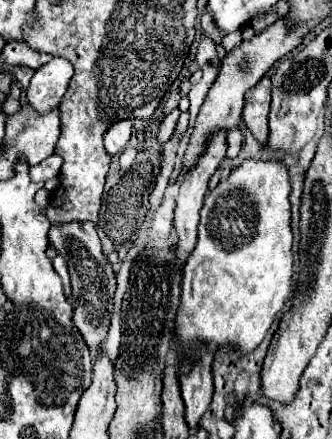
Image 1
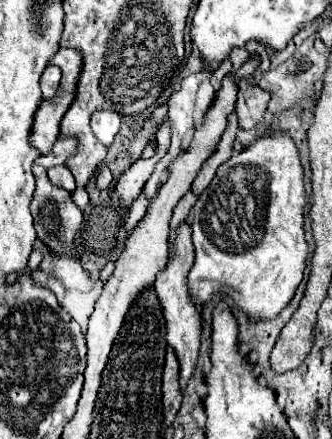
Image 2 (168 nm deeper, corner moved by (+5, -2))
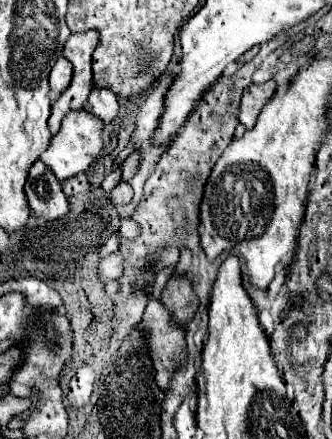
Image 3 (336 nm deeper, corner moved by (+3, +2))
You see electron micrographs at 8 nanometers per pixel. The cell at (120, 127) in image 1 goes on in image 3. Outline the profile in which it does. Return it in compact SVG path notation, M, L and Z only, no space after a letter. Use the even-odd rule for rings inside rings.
M93 86L87 102L89 102L91 114L95 114L97 118L101 118L103 122L111 122L117 116L117 112L119 112L117 96L109 88L97 88L97 86Z

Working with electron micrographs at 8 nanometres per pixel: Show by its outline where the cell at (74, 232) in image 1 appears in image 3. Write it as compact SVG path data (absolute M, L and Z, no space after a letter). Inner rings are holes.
M35 160L33 168L29 170L25 196L31 210L39 218L61 218L69 212L69 202L61 190L59 180L41 160Z

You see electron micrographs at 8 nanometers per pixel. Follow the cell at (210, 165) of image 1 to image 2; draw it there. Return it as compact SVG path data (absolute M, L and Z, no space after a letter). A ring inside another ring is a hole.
M183 220L177 226L177 234L173 240L173 258L167 262L163 272L159 272L159 278L155 280L155 292L159 296L159 302L163 306L165 322L167 322L167 342L175 350L175 356L179 360L181 372L179 372L179 384L181 392L185 392L187 382L191 380L195 366L197 366L197 356L201 348L201 314L199 308L191 302L187 294L187 272L193 266L193 244L191 244L191 224L189 220Z

